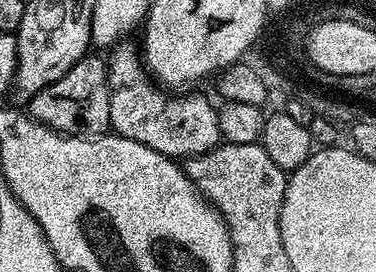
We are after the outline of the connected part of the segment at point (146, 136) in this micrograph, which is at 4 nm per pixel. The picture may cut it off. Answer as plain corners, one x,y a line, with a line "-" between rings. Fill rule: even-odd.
116,43
110,49
111,60
106,61
107,85
111,88
111,128
118,135
129,138
133,142
141,142
153,150
157,150
162,156
172,158
194,158
220,143
219,113
216,105
210,104
203,96
175,96
167,101
167,96
147,77
143,64
139,61
141,52
131,44

